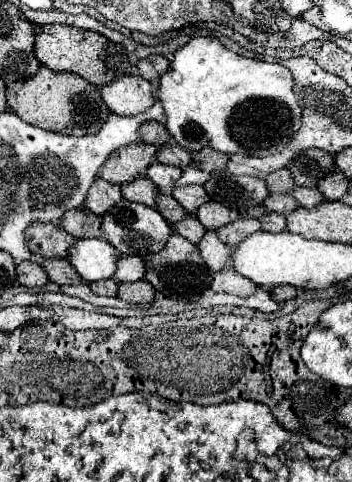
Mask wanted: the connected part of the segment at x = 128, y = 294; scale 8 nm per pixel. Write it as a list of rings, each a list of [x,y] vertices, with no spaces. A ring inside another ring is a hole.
[[[147,280],[129,282],[129,284],[121,282],[117,296],[131,304],[149,304],[155,300],[155,288]]]

